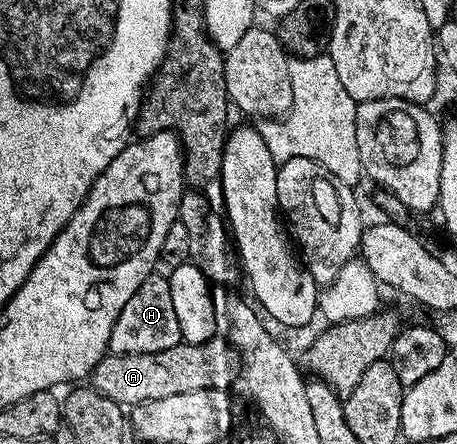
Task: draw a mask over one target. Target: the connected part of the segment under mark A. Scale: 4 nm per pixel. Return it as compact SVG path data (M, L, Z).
M217 335L209 339L206 343L194 343L193 345L178 344L174 347L166 347L166 351L158 351L157 353L113 353L109 352L95 365L90 374L91 388L98 390L102 395L106 395L106 399L114 399L114 403L118 403L122 407L131 407L133 405L141 405L147 401L154 399L167 399L169 395L186 395L190 391L206 391L207 389L231 390L231 385L237 384L238 378L242 373L242 362L236 348L223 337Z

